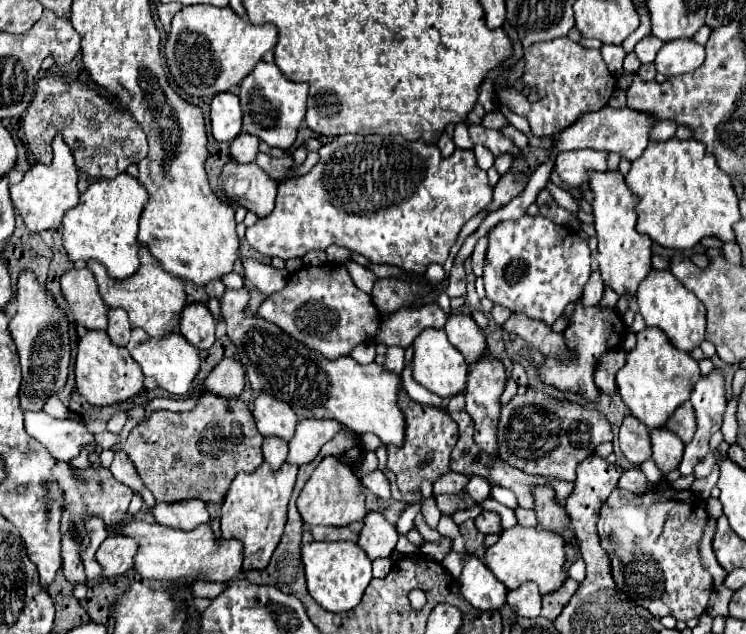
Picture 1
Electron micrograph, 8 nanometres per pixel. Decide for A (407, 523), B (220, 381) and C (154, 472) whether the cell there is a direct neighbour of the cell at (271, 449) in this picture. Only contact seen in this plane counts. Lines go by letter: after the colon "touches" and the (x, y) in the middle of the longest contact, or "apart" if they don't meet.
A: apart
B: apart
C: touches (261, 448)

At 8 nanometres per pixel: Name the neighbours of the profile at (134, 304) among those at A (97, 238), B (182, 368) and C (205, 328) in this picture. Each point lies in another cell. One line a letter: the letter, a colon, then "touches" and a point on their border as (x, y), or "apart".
A: touches (113, 276)
B: touches (153, 336)
C: touches (180, 314)

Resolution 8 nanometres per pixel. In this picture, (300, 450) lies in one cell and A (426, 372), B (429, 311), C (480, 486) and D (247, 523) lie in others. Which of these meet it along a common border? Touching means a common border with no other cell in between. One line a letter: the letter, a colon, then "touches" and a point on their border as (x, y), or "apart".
A: apart
B: apart
C: apart
D: touches (292, 463)

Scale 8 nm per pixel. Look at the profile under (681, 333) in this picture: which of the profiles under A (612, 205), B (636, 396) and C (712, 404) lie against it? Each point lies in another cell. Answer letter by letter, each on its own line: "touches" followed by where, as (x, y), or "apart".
A: touches (641, 281)
B: touches (668, 338)
C: apart

